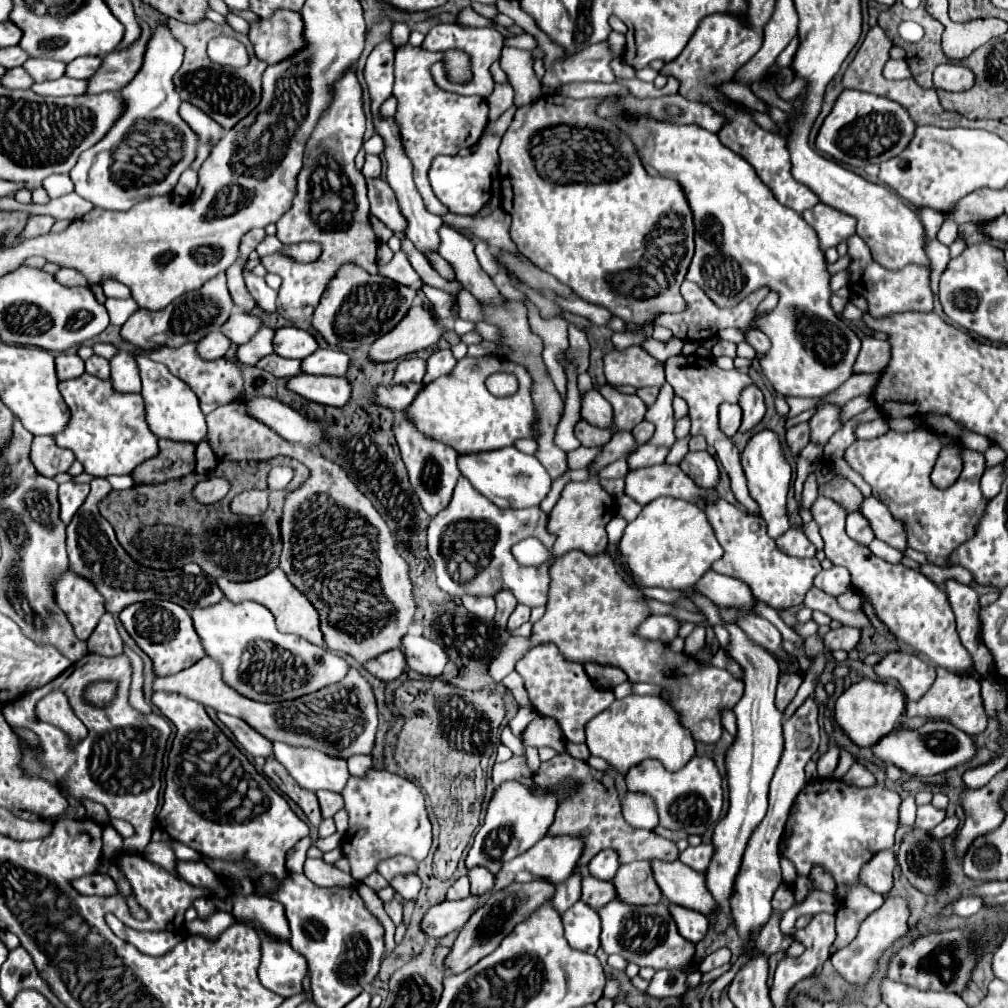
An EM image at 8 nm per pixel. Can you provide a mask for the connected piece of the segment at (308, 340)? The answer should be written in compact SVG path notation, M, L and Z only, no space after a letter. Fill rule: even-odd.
M277 328L273 336L273 350L283 358L301 360L317 350L315 338L299 328Z

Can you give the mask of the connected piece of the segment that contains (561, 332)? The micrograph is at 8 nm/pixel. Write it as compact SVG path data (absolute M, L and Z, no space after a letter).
M528 298L525 300L528 308L530 328L538 335L544 344L542 358L552 377L559 394L567 392L567 378L562 366L557 362L559 353L564 353L569 346L568 322L563 318L543 319L539 309Z

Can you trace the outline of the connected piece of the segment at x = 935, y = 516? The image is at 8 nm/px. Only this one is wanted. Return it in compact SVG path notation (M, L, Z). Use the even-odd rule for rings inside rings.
M929 430L913 432L887 432L881 438L857 440L845 452L849 466L859 472L867 484L873 488L873 496L887 504L891 514L905 522L909 534L909 546L923 552L931 564L949 566L949 554L975 532L975 526L985 510L985 500L979 490L979 480L985 470L985 458L981 452L963 448L963 472L957 482L945 490L939 490L931 484L931 470L939 452L957 440L941 440ZM915 456L915 458L909 458Z

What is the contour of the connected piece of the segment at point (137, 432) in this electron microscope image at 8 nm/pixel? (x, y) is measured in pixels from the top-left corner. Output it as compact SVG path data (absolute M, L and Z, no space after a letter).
M89 372L81 378L59 382L63 400L71 410L71 420L63 432L55 436L57 446L73 450L87 474L109 476L109 474L131 474L133 468L147 458L153 458L157 450L157 438L147 428L145 406L141 394L123 394L113 390L111 380L101 380Z

